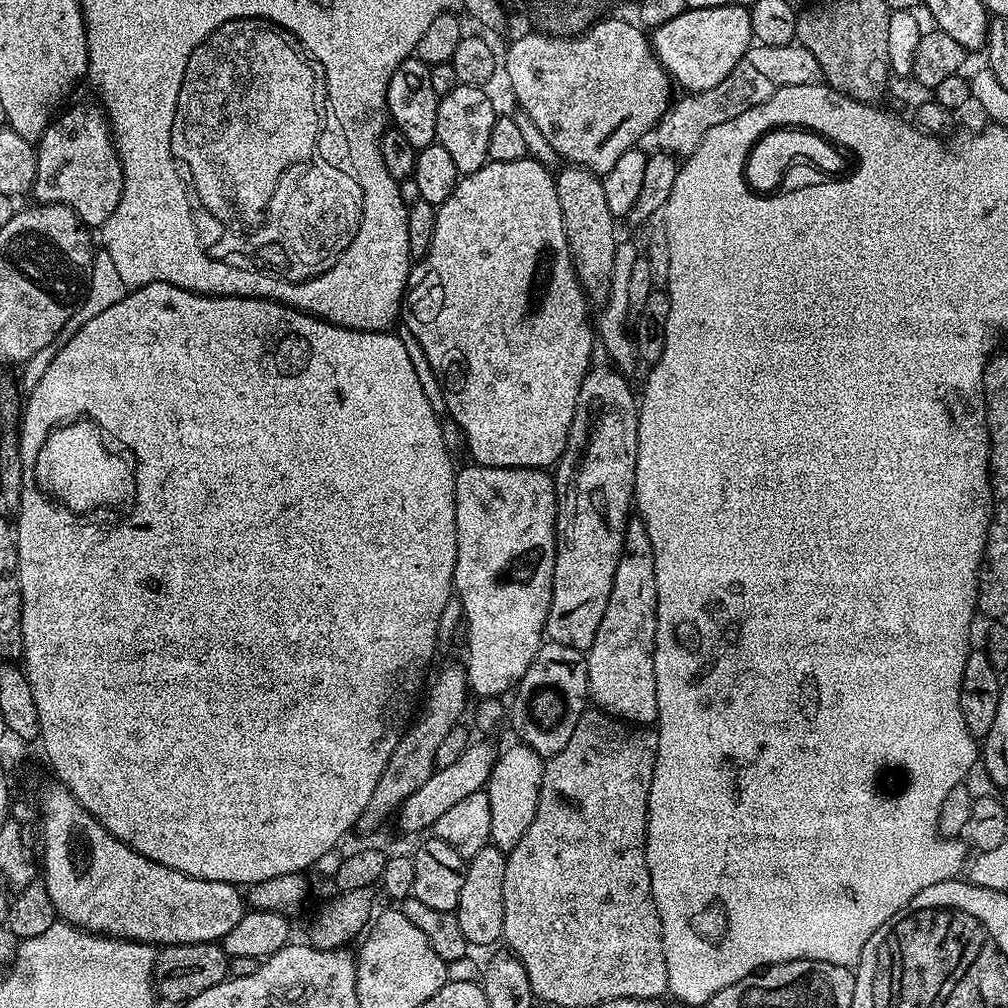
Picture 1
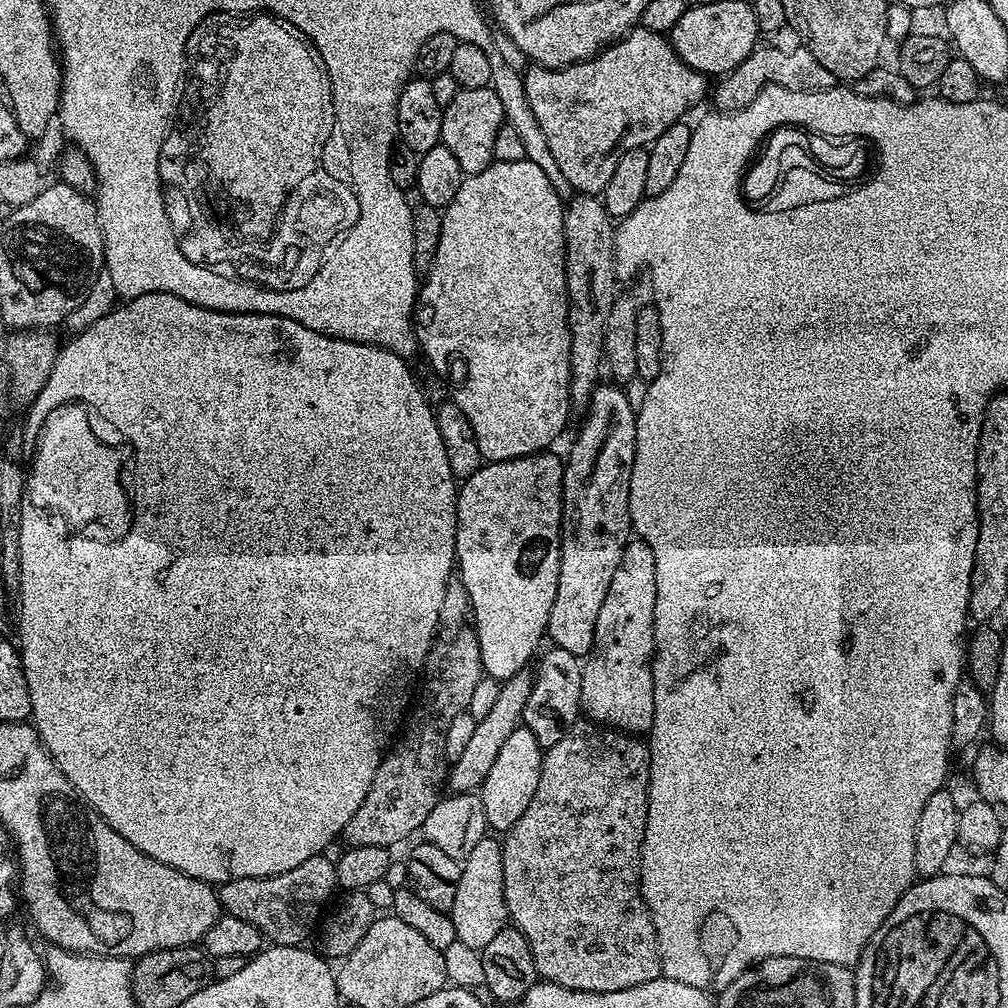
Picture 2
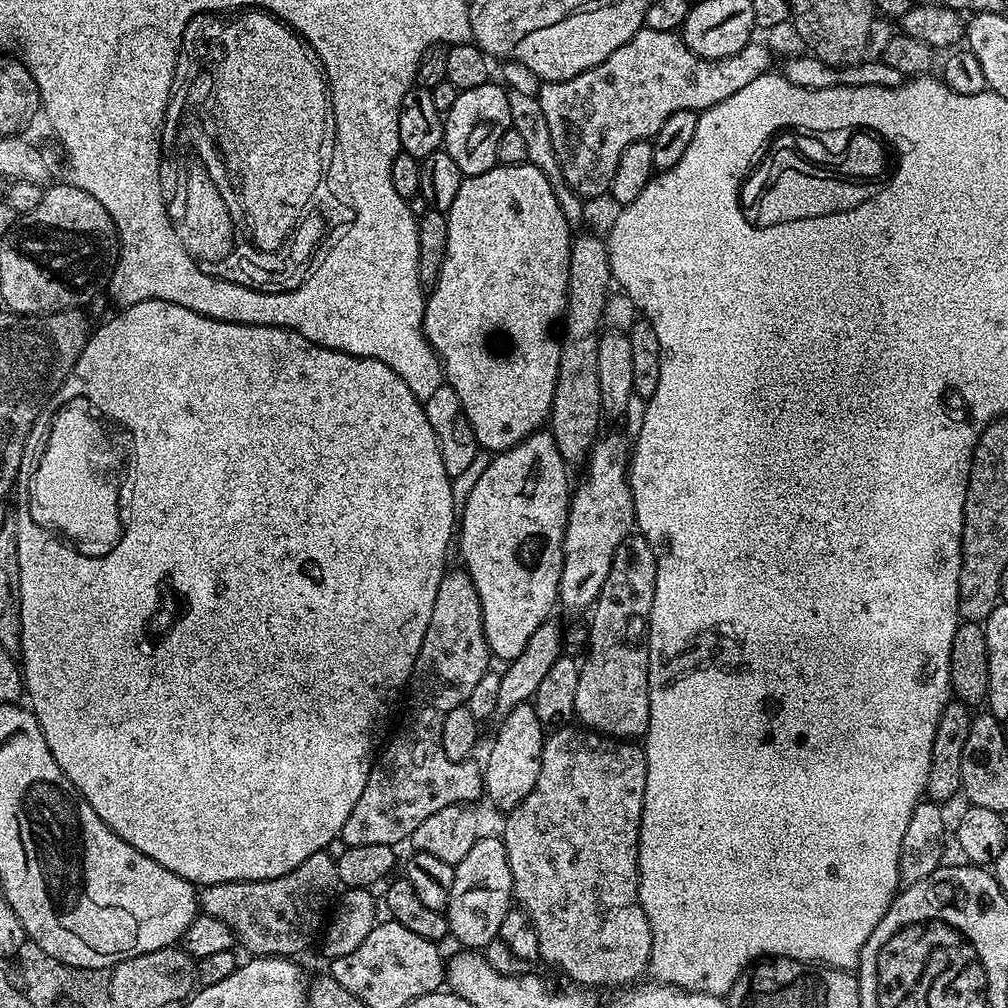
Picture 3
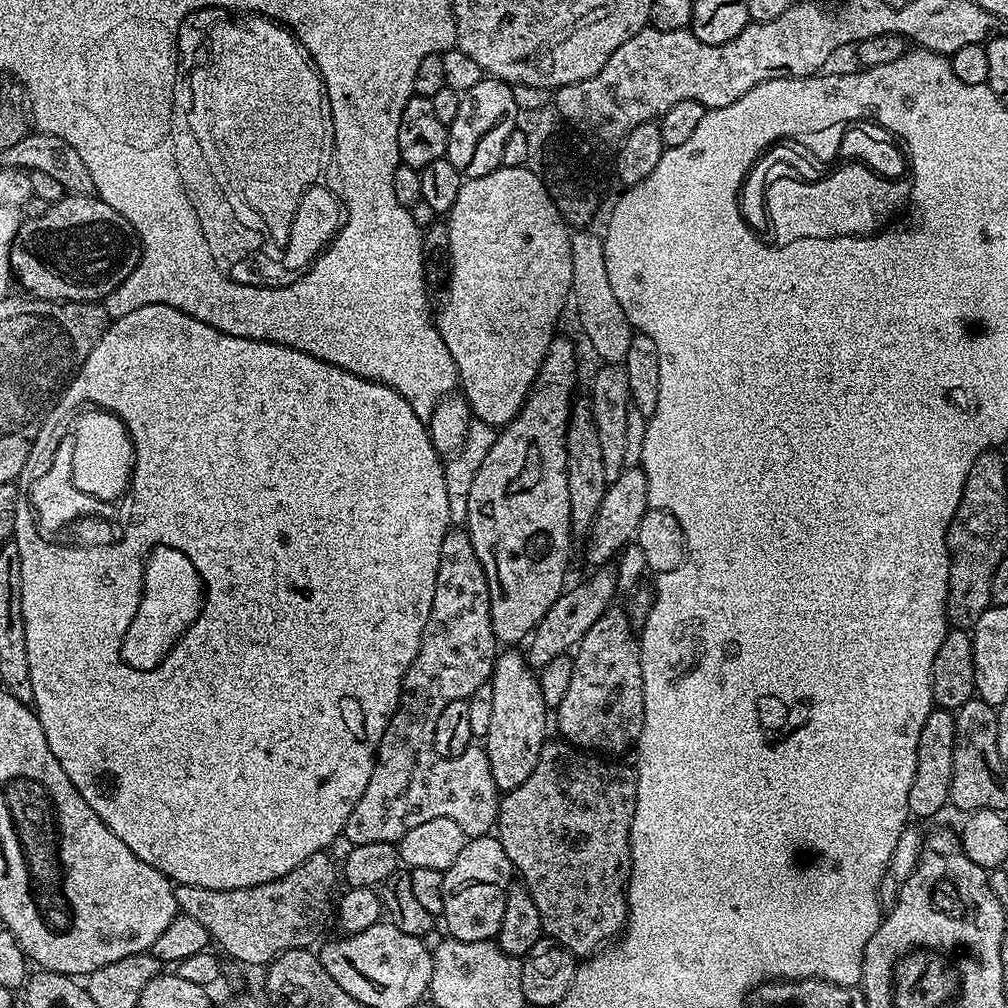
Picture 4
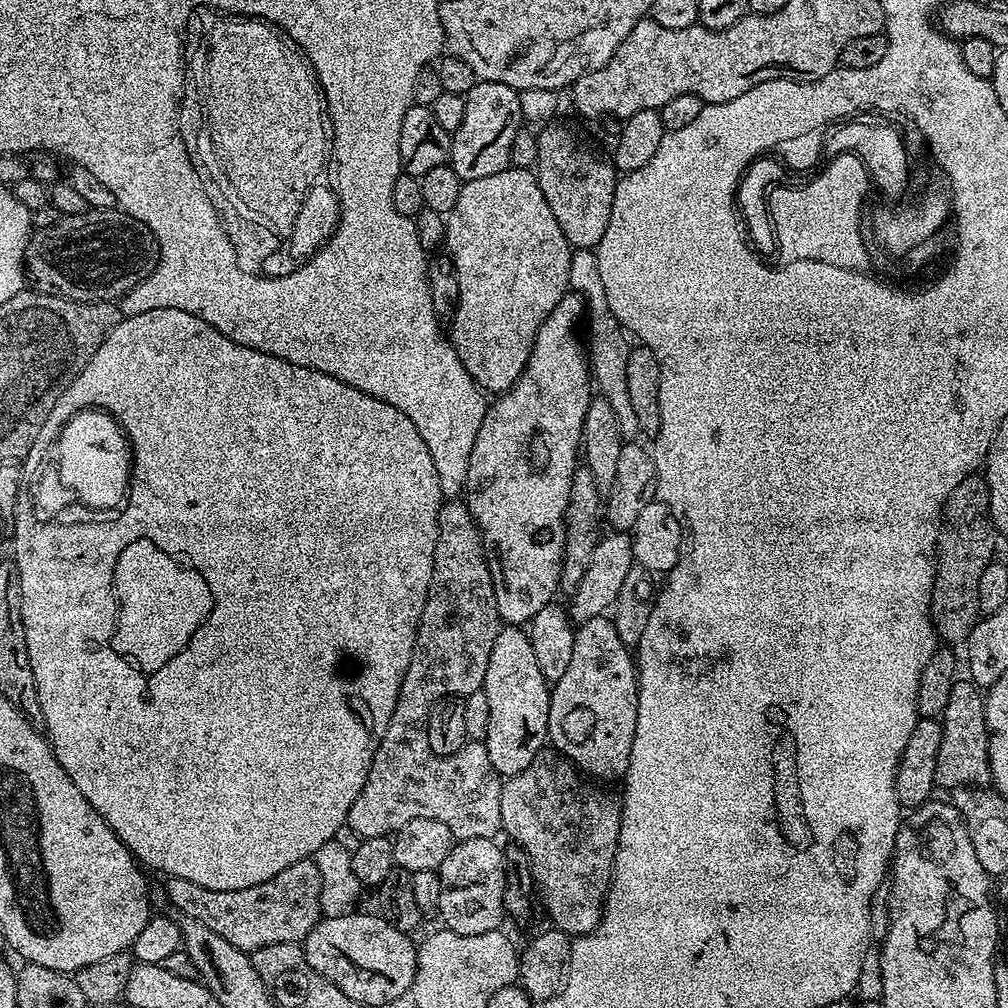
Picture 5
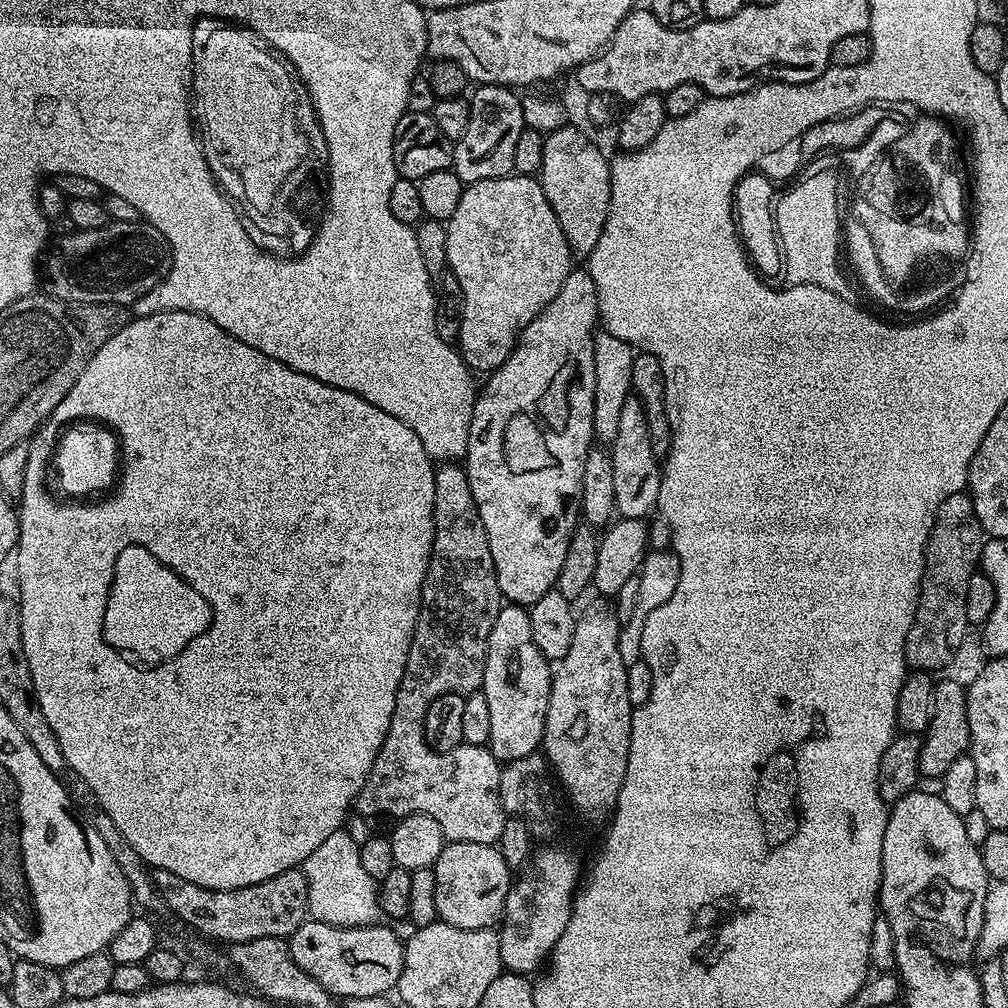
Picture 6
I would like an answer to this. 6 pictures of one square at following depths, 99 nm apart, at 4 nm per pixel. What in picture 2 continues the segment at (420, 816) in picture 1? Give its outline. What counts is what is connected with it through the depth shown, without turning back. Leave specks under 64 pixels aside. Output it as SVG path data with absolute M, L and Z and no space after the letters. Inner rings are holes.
M525 670L501 683L500 693L494 701L493 708L487 712L486 718L477 720L474 735L470 737L466 750L462 750L462 754L458 754L458 758L451 761L446 784L453 793L475 793L483 784L486 774L490 774L490 766L494 766L494 758L498 758L506 738L510 738L510 734L514 734L514 730L521 727L526 710L526 698L530 698L532 678L533 673Z

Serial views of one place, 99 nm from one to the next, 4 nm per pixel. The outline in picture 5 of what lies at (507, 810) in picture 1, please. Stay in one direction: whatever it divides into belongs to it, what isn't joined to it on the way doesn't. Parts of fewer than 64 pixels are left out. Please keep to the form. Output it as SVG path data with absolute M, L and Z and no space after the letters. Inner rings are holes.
M501 627L494 638L494 650L490 650L490 666L486 666L482 691L490 706L490 730L486 741L490 762L501 777L507 778L526 770L526 766L534 762L534 754L545 748L548 740L550 682L542 670L538 670L534 646L530 646L530 638L523 627Z

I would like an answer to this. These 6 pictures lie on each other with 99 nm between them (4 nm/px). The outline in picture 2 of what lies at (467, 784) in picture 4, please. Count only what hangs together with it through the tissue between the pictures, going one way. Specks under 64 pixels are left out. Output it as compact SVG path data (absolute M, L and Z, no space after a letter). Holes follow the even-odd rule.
M471 627L454 633L449 640L440 638L433 643L427 658L424 660L422 683L419 685L419 688L421 687L420 697L417 700L415 697L414 703L407 713L402 735L384 753L384 759L376 768L374 782L370 782L370 790L366 794L362 806L358 806L354 818L350 818L350 822L346 822L342 840L347 847L382 846L391 849L392 844L402 843L411 832L419 833L423 829L426 814L430 814L430 810L434 810L434 806L440 801L446 788L450 764L444 754L444 735L450 722L454 722L454 718L458 714L468 710L468 703L474 694L474 686L478 686L478 682L484 675L486 673L482 666L482 654L478 646L478 638Z

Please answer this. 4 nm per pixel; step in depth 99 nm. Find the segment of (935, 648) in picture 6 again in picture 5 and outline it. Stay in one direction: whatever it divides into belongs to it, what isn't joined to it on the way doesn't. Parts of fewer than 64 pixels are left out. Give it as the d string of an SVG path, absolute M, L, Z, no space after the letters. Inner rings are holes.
M973 474L962 478L962 482L954 486L942 513L936 554L936 577L932 591L932 625L936 628L937 637L952 646L956 646L959 640L960 643L967 641L970 630L982 616L978 602L978 582L982 582L982 570L986 570L986 566L993 563L995 556L992 555L996 552L996 540L998 541L996 525L992 523L992 514L988 510L989 502L988 481L983 475Z

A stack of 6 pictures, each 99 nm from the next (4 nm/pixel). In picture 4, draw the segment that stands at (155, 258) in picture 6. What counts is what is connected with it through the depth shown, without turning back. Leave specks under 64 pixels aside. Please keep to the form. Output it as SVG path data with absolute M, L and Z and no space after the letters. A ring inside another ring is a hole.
M66 194L58 202L47 205L36 221L19 225L12 240L10 266L15 283L20 283L27 295L37 300L83 300L100 302L111 297L112 291L130 278L140 264L140 245L136 233L99 195L75 196Z

